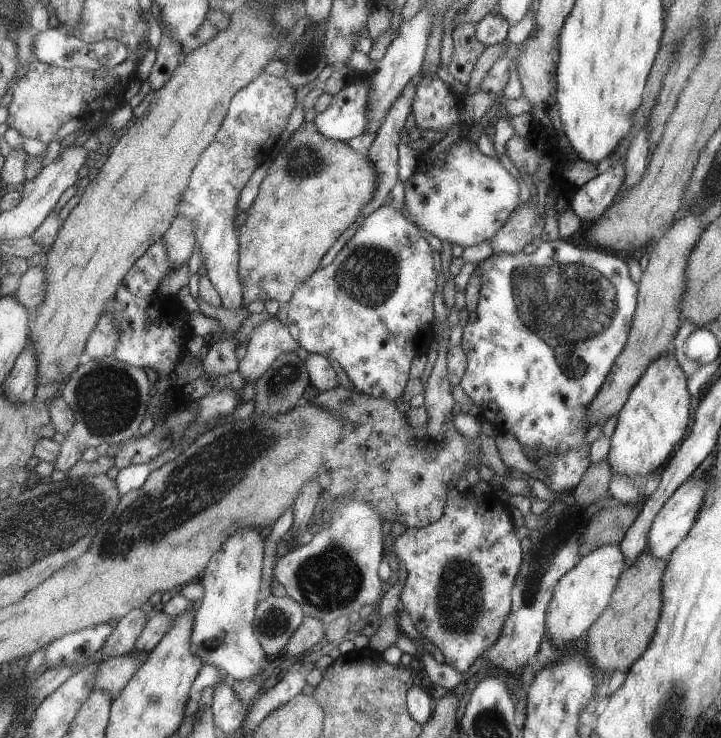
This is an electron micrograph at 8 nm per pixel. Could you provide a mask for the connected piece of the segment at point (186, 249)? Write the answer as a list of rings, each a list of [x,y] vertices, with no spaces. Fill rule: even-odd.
[[[177,215],[162,239],[167,245],[168,259],[174,264],[174,268],[184,266],[194,252],[194,222],[186,216]]]

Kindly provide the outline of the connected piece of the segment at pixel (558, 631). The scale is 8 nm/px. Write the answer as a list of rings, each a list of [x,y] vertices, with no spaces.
[[[607,544],[582,556],[580,562],[556,583],[552,600],[546,608],[544,622],[545,632],[550,634],[550,640],[556,648],[562,645],[563,651],[566,651],[567,645],[581,638],[607,610],[608,603],[611,602],[612,595],[627,564],[620,545]]]

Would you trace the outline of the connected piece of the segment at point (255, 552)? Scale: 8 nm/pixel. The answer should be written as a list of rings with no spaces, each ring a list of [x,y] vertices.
[[[240,528],[207,564],[206,571],[198,580],[203,586],[204,597],[198,601],[192,626],[191,652],[200,656],[204,664],[226,670],[231,680],[242,682],[252,680],[268,668],[264,648],[252,632],[264,554],[264,542],[258,532],[258,528]]]

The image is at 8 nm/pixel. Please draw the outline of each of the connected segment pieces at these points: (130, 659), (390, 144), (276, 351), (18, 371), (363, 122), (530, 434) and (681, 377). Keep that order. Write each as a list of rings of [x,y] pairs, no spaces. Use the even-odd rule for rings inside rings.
[[[130,651],[124,656],[102,661],[100,668],[98,668],[98,674],[94,678],[94,688],[92,690],[106,690],[115,699],[130,682],[132,676],[135,676],[146,658],[148,658],[148,654],[134,656]]]
[[[414,75],[410,79],[410,82],[406,83],[404,90],[400,92],[400,98],[394,100],[394,104],[392,104],[392,108],[388,110],[388,114],[386,115],[386,118],[384,118],[384,122],[382,122],[378,134],[376,134],[370,148],[368,148],[366,156],[370,158],[372,164],[374,164],[374,168],[376,168],[376,172],[378,172],[378,188],[376,188],[376,192],[374,192],[374,198],[372,198],[372,200],[362,208],[362,212],[360,212],[360,215],[356,218],[356,223],[352,224],[348,230],[344,230],[343,234],[340,235],[338,240],[336,240],[335,244],[332,244],[331,250],[323,256],[323,260],[320,260],[319,268],[326,268],[328,264],[332,264],[334,258],[336,258],[336,254],[338,254],[338,252],[346,246],[346,242],[356,234],[356,230],[362,226],[364,219],[368,218],[372,212],[378,210],[382,205],[388,204],[386,200],[388,200],[388,196],[390,196],[390,190],[392,190],[396,182],[398,182],[398,142],[401,140],[400,133],[402,132],[402,129],[404,129],[406,118],[408,118],[410,112],[412,112],[413,100],[416,94],[416,88],[418,88],[418,84],[420,84],[420,80],[422,80],[422,77],[418,78],[418,76]]]
[[[276,316],[268,318],[250,332],[246,354],[239,361],[238,371],[246,383],[256,382],[284,352],[301,352],[301,349],[290,334],[289,327],[284,326]]]
[[[29,342],[27,349],[22,352],[14,370],[4,384],[12,402],[32,402],[36,398],[40,374],[40,356],[36,344]]]
[[[355,73],[344,88],[334,95],[332,104],[315,115],[314,126],[326,138],[347,142],[363,134],[368,127],[368,92],[372,88],[369,75]]]
[[[576,237],[576,240],[562,240],[559,238],[552,242],[540,242],[537,250],[531,254],[525,254],[522,251],[512,254],[498,252],[498,254],[492,254],[486,260],[482,260],[476,265],[476,268],[480,268],[480,278],[482,278],[477,306],[478,319],[476,322],[469,322],[464,326],[461,341],[462,350],[466,353],[467,358],[465,375],[459,384],[462,390],[480,408],[481,417],[488,420],[500,432],[512,432],[516,436],[522,450],[528,450],[526,456],[544,472],[546,486],[557,497],[573,490],[590,466],[591,446],[586,442],[586,424],[588,424],[586,410],[588,410],[588,404],[591,404],[592,400],[599,394],[600,388],[603,388],[604,380],[607,380],[615,360],[623,352],[624,346],[627,344],[628,334],[631,332],[635,310],[638,307],[639,286],[632,280],[630,271],[628,271],[628,264],[631,260],[634,260],[635,250],[616,252],[610,247],[600,249],[600,246],[596,248],[590,246],[590,244],[587,244],[587,246],[583,246],[583,244],[583,237]]]
[[[671,349],[654,360],[636,383],[630,398],[618,413],[607,456],[610,472],[618,476],[650,476],[674,452],[686,434],[690,418],[690,394],[686,374]]]

